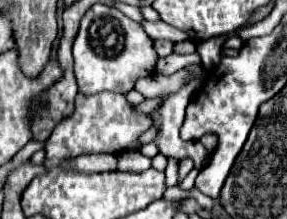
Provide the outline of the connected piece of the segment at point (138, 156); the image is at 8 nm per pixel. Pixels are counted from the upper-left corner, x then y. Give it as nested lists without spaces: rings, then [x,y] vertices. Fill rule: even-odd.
[[[122,153],[118,155],[120,171],[146,171],[152,167],[152,159],[142,153]]]

